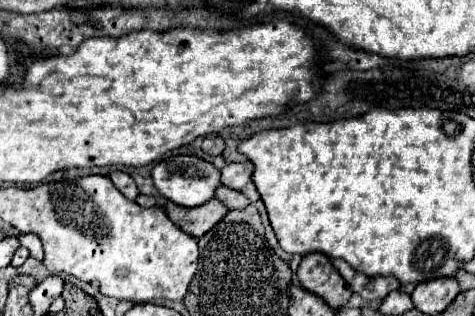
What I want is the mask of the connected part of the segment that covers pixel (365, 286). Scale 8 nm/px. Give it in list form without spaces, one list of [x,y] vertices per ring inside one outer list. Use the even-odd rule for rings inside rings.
[[[332,258],[332,264],[342,274],[342,278],[350,284],[350,288],[356,294],[360,294],[364,300],[384,298],[388,292],[398,290],[402,286],[394,276],[366,276],[366,274],[354,270],[352,266],[348,266],[348,262],[344,262],[340,258],[338,260]]]

